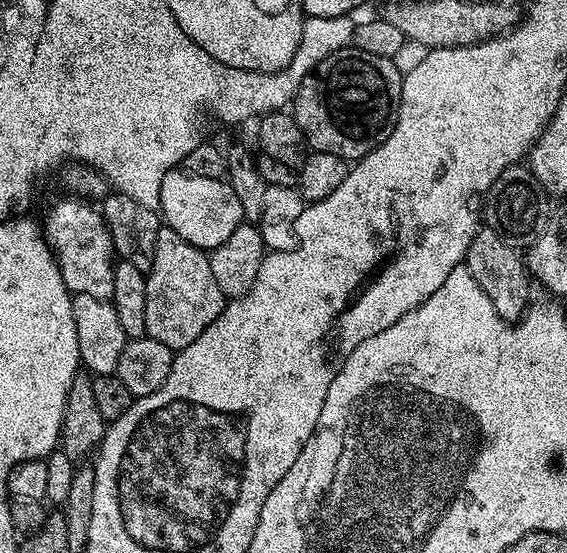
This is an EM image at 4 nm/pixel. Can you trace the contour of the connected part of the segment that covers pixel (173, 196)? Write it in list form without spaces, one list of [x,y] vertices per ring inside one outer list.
[[[177,169],[162,178],[160,216],[166,226],[197,248],[210,251],[225,242],[232,233],[229,209],[234,210],[237,206],[236,193],[224,178],[193,177]]]

